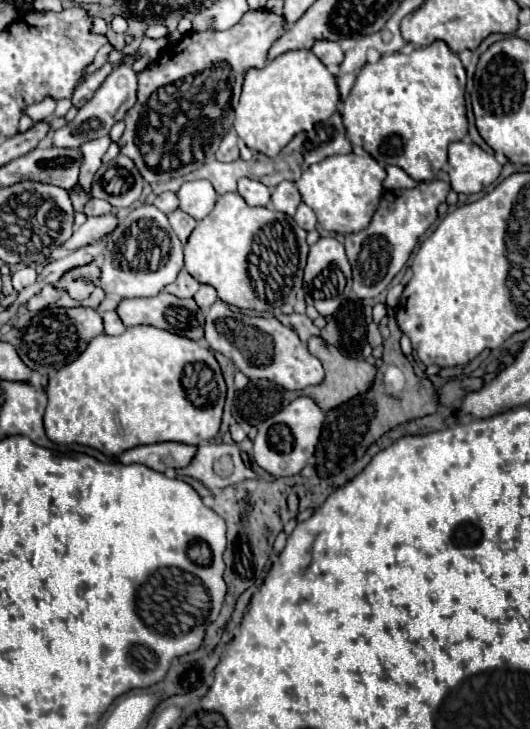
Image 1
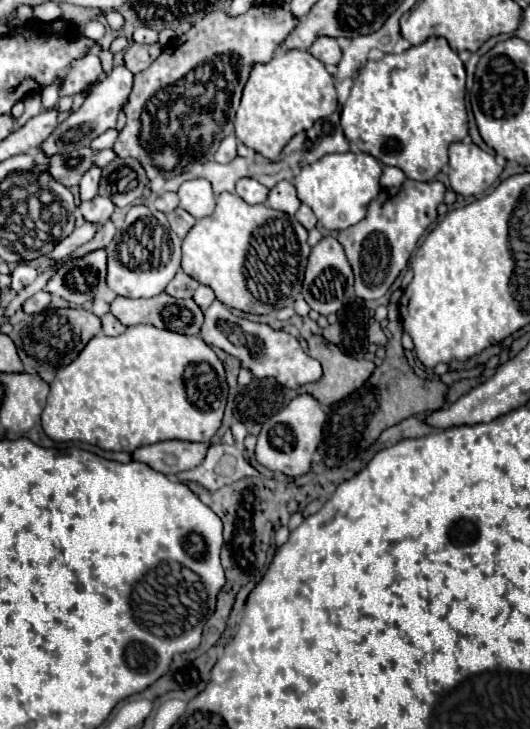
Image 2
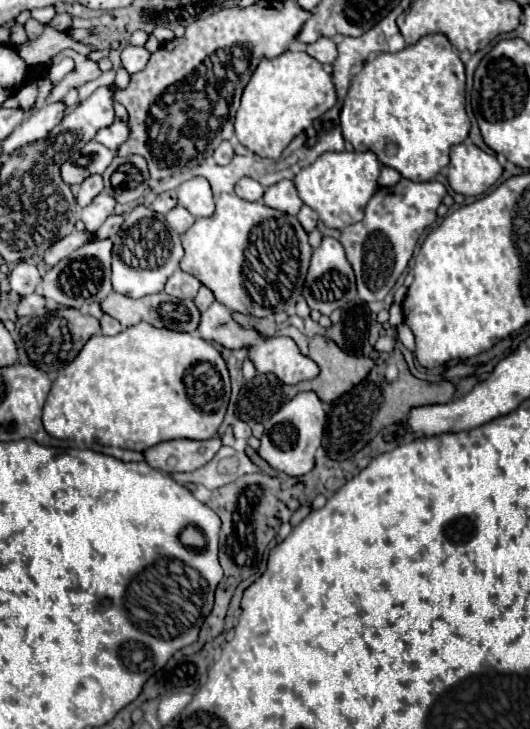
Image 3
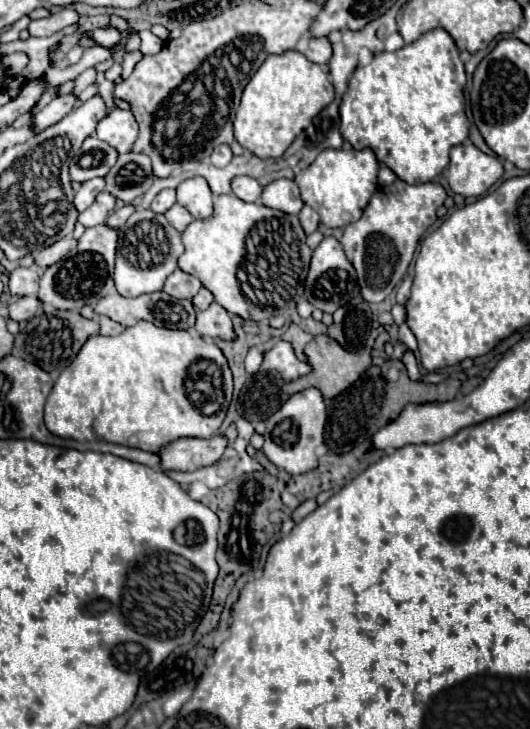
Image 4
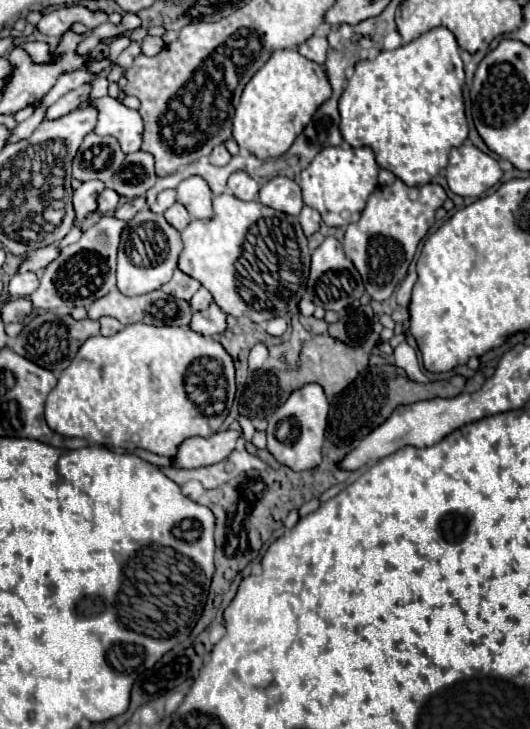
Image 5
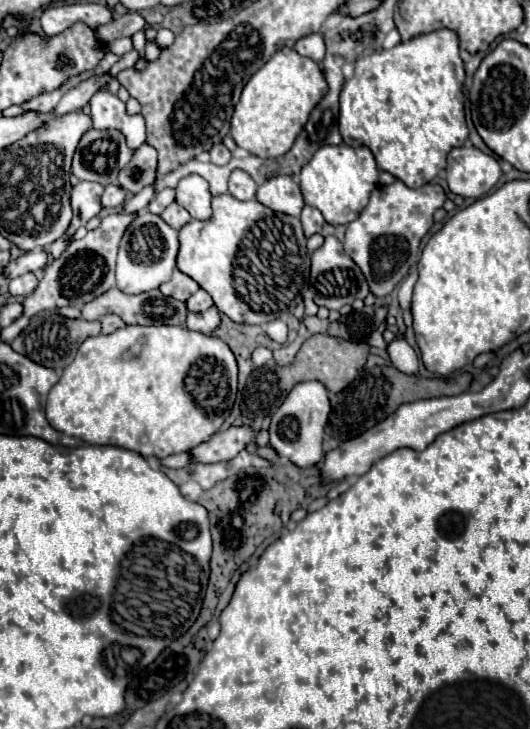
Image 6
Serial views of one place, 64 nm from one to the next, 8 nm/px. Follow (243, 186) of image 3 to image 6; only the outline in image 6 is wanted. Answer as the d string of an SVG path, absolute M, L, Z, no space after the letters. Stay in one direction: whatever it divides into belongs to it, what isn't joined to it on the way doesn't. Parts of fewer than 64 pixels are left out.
M244 170L232 172L230 182L228 182L228 190L238 200L254 200L256 198L256 182Z

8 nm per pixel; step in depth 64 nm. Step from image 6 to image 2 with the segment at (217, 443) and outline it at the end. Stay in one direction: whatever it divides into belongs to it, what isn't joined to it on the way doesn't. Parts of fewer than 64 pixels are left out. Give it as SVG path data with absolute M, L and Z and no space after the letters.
M166 440L152 446L142 446L132 456L162 474L176 474L182 470L192 470L204 462L210 446L210 442Z

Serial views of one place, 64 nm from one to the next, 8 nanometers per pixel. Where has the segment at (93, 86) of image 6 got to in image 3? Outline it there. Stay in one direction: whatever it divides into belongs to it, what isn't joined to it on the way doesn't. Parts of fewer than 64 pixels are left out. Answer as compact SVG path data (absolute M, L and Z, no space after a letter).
M52 102L42 106L38 112L34 112L28 120L24 120L4 142L2 142L2 156L8 156L12 150L28 144L28 142L36 142L44 136L48 136L48 132L60 124L62 116L66 112L66 104L64 102Z

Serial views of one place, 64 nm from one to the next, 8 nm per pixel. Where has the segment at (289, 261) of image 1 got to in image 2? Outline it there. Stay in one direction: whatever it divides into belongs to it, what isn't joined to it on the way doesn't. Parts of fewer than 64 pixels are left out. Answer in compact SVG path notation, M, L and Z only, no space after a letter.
M224 192L216 198L214 214L200 218L182 240L182 270L192 274L200 284L210 286L216 298L228 308L248 314L272 314L280 308L294 306L296 296L302 292L304 270L310 256L306 238L308 232L296 218L272 210L266 204L248 204L238 194Z

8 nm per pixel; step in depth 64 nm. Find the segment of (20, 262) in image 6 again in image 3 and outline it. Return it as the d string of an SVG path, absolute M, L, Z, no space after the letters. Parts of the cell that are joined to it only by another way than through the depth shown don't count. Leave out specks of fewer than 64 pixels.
M72 232L68 234L66 238L58 240L56 244L52 244L44 254L42 254L42 260L48 264L48 266L54 266L56 262L60 262L62 258L66 258L68 254L72 254L76 248L80 248L86 240L88 240L88 234L90 232Z

